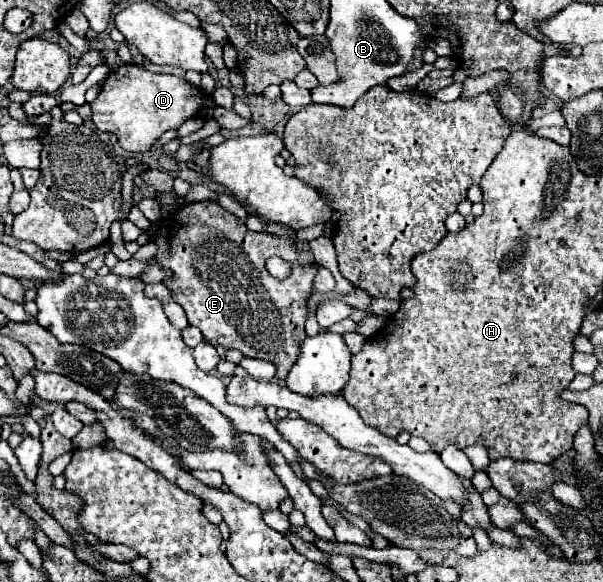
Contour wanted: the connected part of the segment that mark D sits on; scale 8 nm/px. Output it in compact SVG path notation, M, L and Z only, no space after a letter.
M123 63L115 67L105 83L97 99L91 103L93 117L91 121L99 131L115 133L119 145L125 151L145 153L151 149L155 139L159 139L169 129L179 129L185 121L201 117L207 109L207 95L203 89L191 85L183 77L151 73L141 65Z

